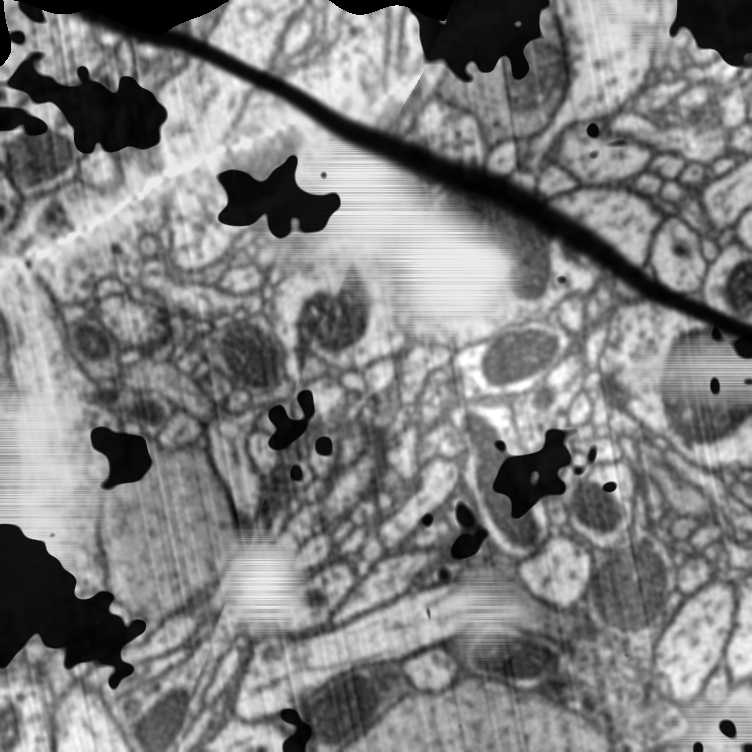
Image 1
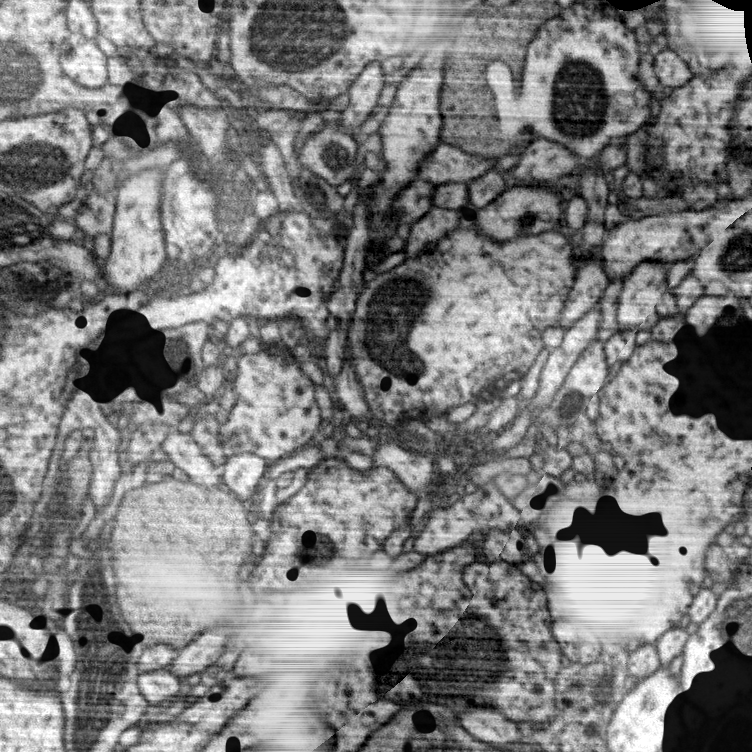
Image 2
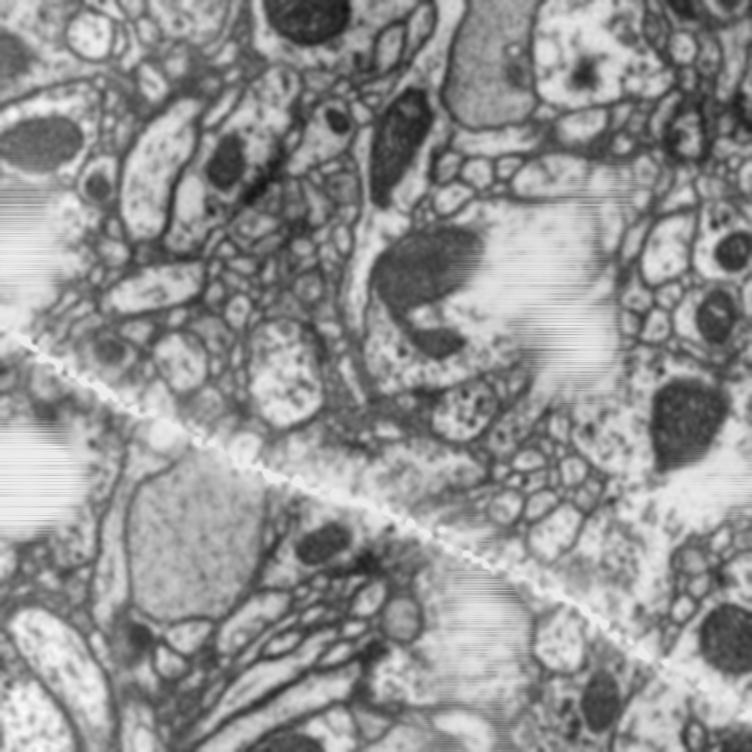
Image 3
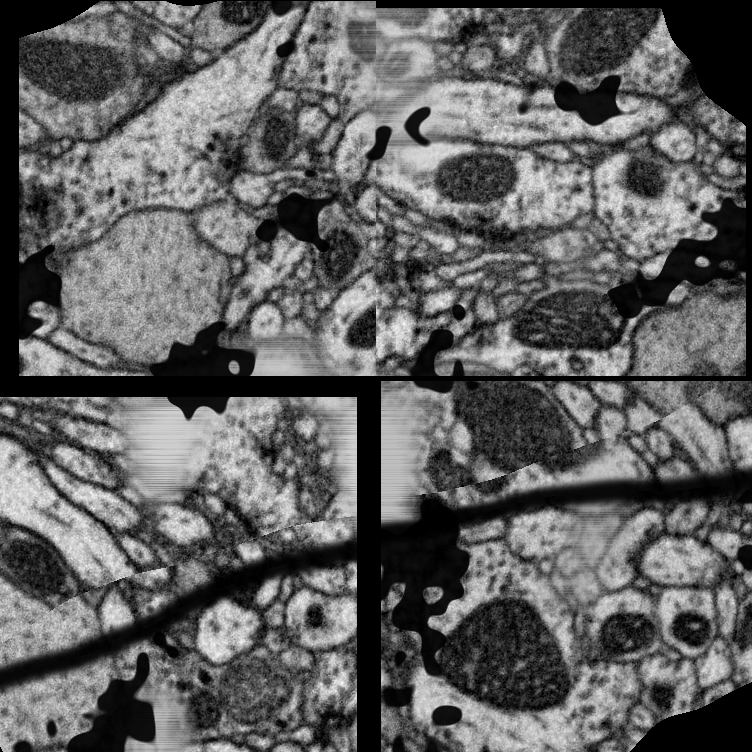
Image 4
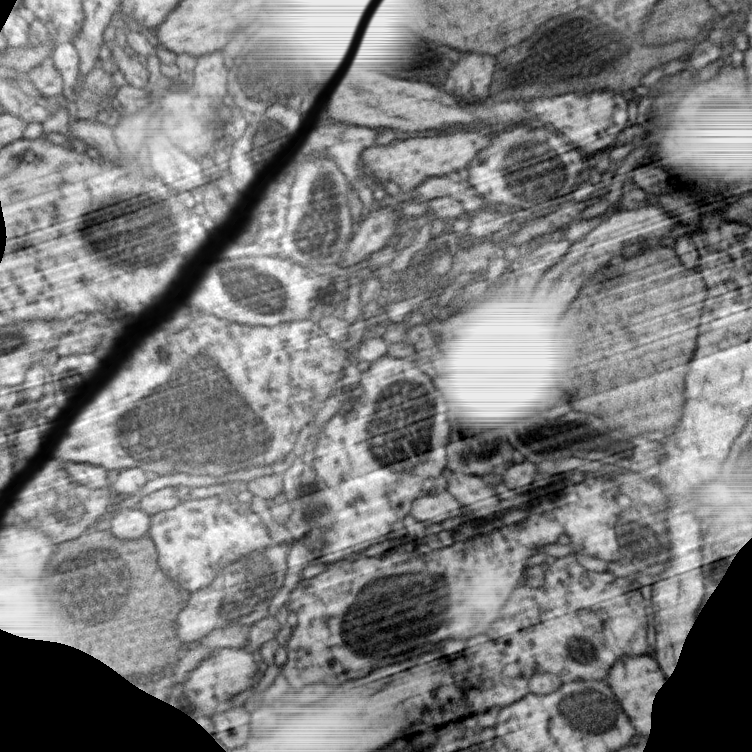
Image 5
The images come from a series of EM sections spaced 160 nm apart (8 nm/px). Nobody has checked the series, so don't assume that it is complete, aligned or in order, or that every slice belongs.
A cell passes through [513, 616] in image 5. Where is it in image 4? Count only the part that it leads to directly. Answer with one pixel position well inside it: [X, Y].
[344, 47]

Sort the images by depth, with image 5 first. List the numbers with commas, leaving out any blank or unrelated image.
5, 1, 4, 3, 2

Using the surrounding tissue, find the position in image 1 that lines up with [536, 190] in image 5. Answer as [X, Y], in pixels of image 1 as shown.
[304, 581]

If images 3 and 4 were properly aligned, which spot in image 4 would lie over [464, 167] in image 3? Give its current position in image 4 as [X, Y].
[595, 390]

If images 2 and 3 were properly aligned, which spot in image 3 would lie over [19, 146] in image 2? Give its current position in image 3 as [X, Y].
[25, 123]

